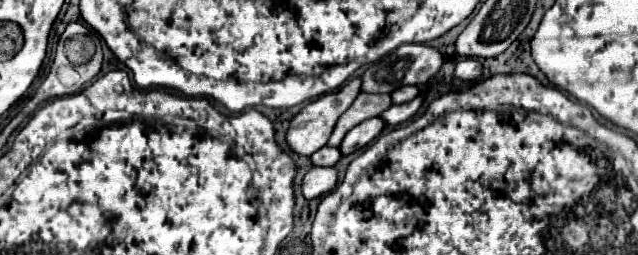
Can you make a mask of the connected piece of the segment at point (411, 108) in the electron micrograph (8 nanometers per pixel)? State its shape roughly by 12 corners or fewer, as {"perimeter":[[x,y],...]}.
{"perimeter":[[422,91],[408,103],[392,105],[382,117],[388,125],[406,123],[422,107]]}

